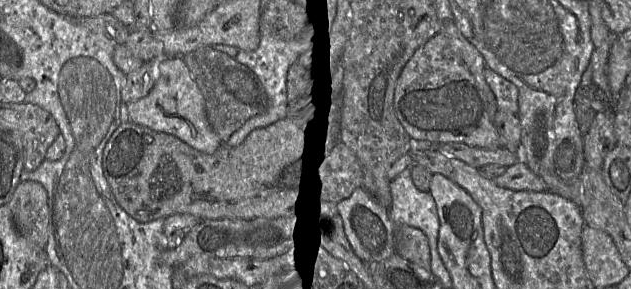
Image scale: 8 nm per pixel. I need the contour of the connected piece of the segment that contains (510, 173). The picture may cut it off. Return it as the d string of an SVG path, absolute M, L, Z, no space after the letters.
M522 159L507 167L502 175L493 180L498 186L506 189L548 191L545 181L535 174Z

